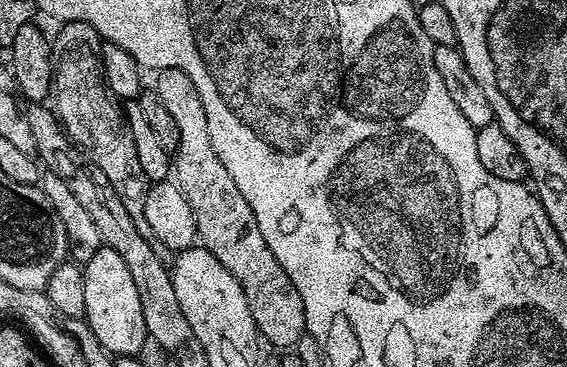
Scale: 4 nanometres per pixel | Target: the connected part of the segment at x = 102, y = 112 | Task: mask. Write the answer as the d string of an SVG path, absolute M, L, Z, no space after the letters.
M66 22L60 27L57 35L52 35L51 49L53 52L53 89L51 106L66 134L90 162L96 164L111 180L111 188L115 188L115 196L123 200L131 221L135 223L135 232L151 244L155 256L168 263L171 251L151 232L151 224L147 224L145 215L145 193L150 183L145 181L143 168L139 165L139 156L135 153L135 140L129 130L126 111L122 103L109 91L105 83L105 70L101 67L102 37L91 24L86 22Z

